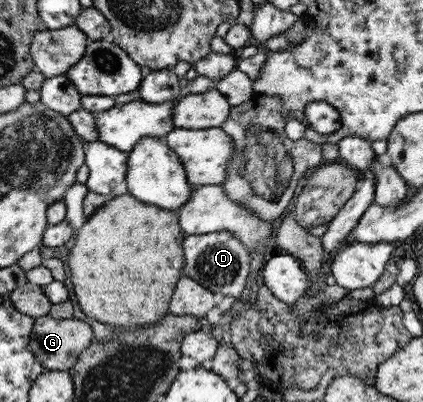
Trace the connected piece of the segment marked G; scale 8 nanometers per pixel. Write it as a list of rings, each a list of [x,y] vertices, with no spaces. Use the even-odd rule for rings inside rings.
[[[48,315],[34,318],[29,350],[46,370],[68,370],[79,358],[79,355],[95,339],[92,328],[82,320],[70,319],[58,320]]]

